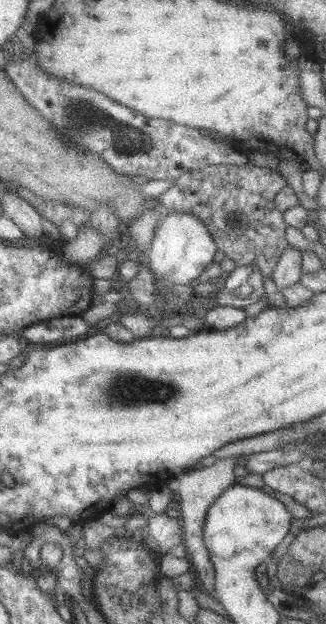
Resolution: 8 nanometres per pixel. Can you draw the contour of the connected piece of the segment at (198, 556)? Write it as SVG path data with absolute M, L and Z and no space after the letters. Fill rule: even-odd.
M237 455L226 456L224 459L216 460L214 464L208 467L198 466L196 469L187 471L180 471L179 473L170 476L168 485L179 494L179 501L181 505L182 513L182 527L185 531L184 546L187 548L187 552L192 556L191 562L195 566L198 579L204 587L204 591L211 597L214 596L214 570L212 562L206 548L204 548L204 542L202 542L202 527L204 527L204 517L208 506L224 491L227 487L236 483L236 477L232 474L232 468L235 466L234 462Z

